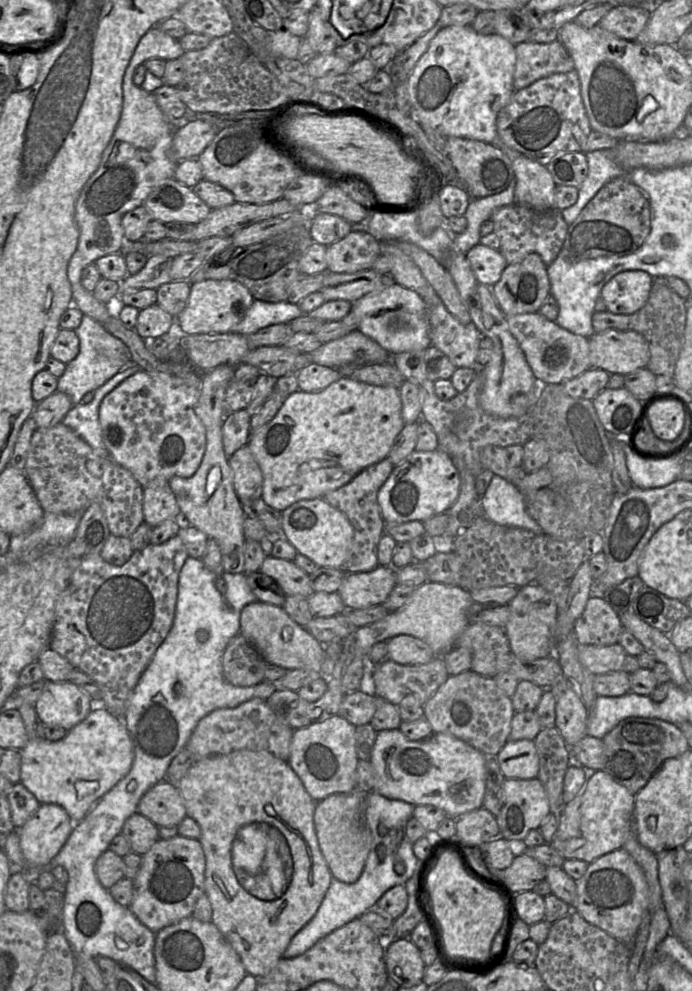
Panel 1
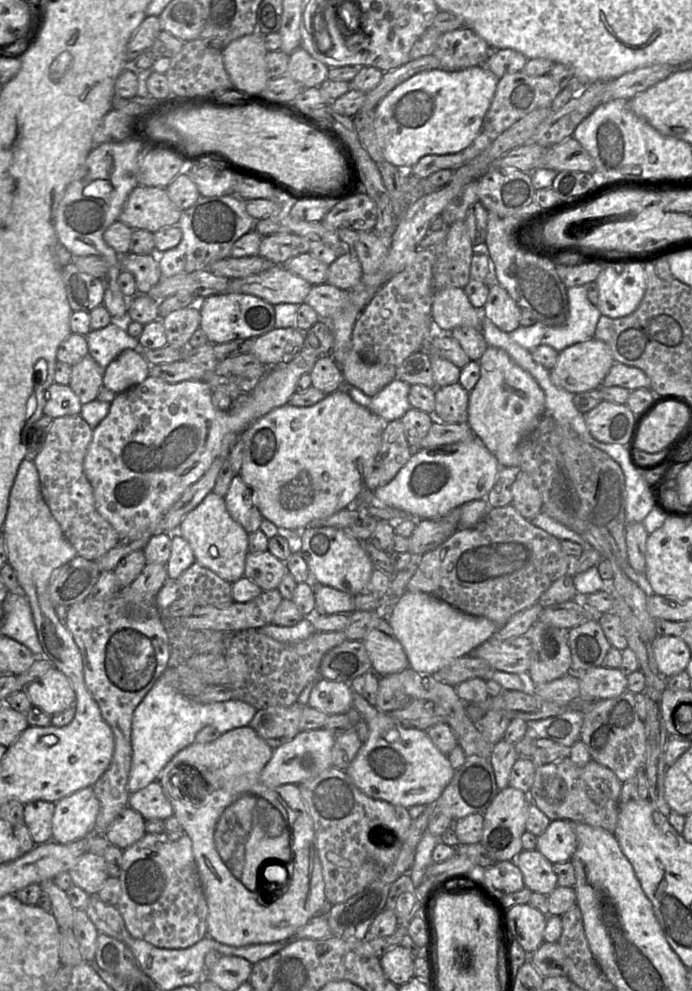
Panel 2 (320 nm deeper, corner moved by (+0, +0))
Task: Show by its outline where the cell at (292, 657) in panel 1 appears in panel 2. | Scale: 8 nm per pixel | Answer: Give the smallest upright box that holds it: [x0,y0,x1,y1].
[346,690,455,808]

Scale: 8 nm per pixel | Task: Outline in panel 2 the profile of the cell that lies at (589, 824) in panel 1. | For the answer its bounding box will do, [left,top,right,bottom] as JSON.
[536,820,577,864]

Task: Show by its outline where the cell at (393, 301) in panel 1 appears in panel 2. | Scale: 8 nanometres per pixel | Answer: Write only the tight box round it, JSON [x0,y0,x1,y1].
[304,283,349,318]

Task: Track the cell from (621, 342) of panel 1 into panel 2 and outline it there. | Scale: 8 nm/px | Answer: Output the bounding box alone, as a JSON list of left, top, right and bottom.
[551,337,614,394]

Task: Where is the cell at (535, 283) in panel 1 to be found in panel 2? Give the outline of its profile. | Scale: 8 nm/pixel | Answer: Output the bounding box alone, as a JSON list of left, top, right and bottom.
[483,285,522,333]

